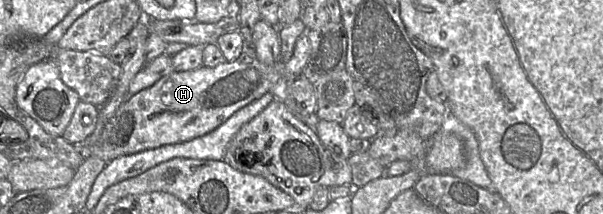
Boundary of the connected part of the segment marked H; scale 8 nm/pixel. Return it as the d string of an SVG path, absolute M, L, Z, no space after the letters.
M302 34L295 43L291 58L286 62L279 61L275 65L263 64L258 60L254 47L249 44L245 46L235 61L226 61L214 68L202 66L184 72L174 71L162 76L153 86L132 95L118 107L110 118L104 119L99 112L94 132L77 146L84 150L85 157L98 157L108 163L121 156L164 145L179 144L201 137L218 128L239 109L261 98L264 94L270 93L280 79L289 78L292 80L301 76L309 56L309 39L306 34Z

